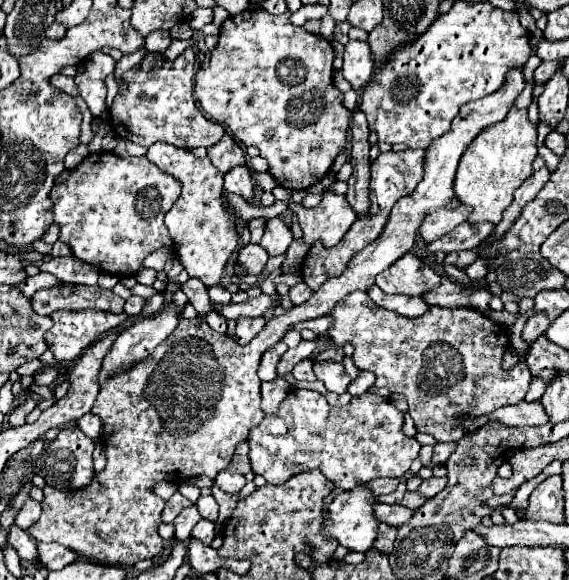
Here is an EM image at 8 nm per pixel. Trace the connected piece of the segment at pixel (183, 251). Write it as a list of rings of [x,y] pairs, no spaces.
[[[165,142],[149,146],[145,158],[159,170],[181,180],[181,198],[165,216],[165,226],[173,238],[175,250],[189,276],[199,278],[205,286],[217,286],[223,278],[223,268],[237,248],[235,222],[229,210],[223,206],[223,176],[207,158],[197,158],[187,150],[179,150]]]

